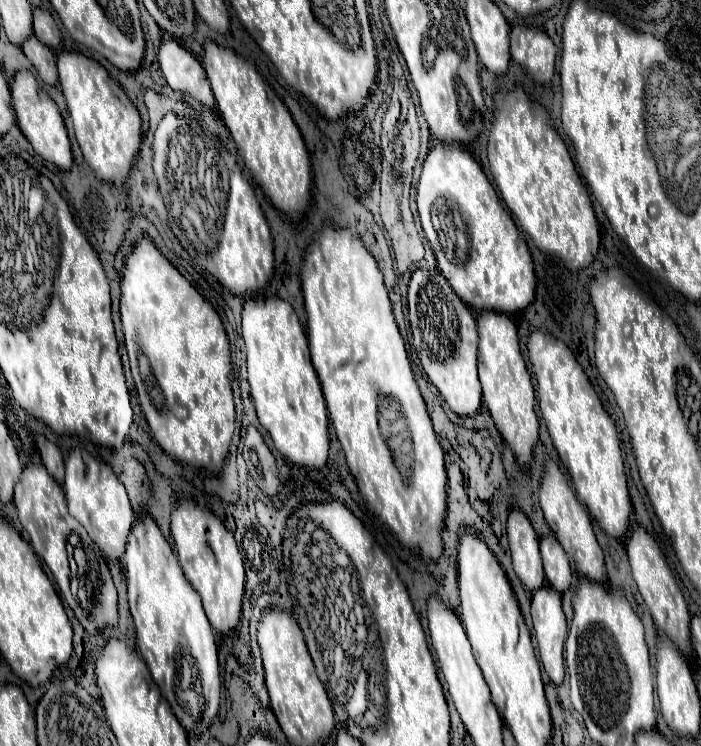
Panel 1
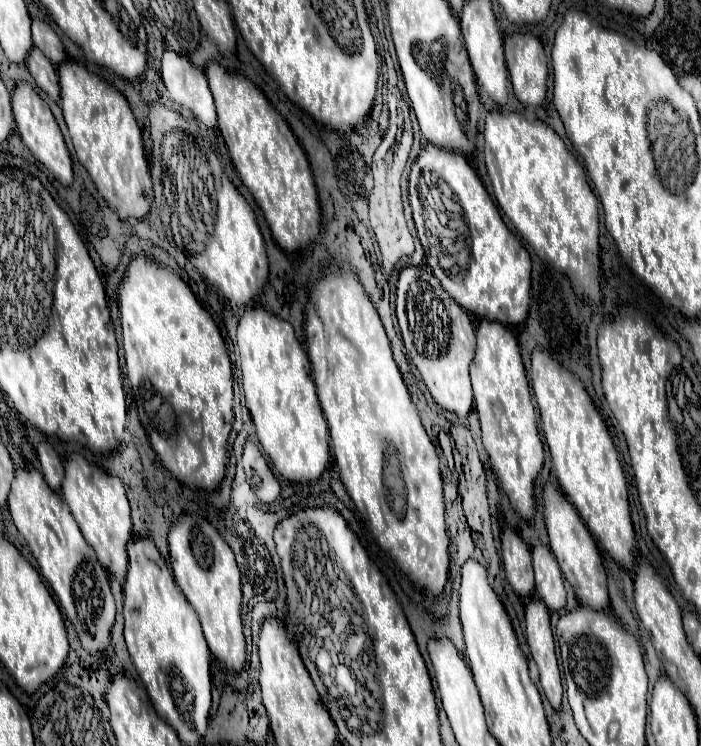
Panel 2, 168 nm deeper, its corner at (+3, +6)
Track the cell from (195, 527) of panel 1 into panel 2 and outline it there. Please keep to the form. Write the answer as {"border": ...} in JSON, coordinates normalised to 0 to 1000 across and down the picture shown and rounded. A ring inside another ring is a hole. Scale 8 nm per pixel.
{"border":[[[258,692],[241,710],[241,753],[250,769],[252,786],[261,791],[270,810],[284,823],[290,850],[295,855],[301,877],[330,898],[344,898],[350,890],[350,853],[344,834],[344,767],[335,753],[335,743],[318,718],[290,692]]]}

